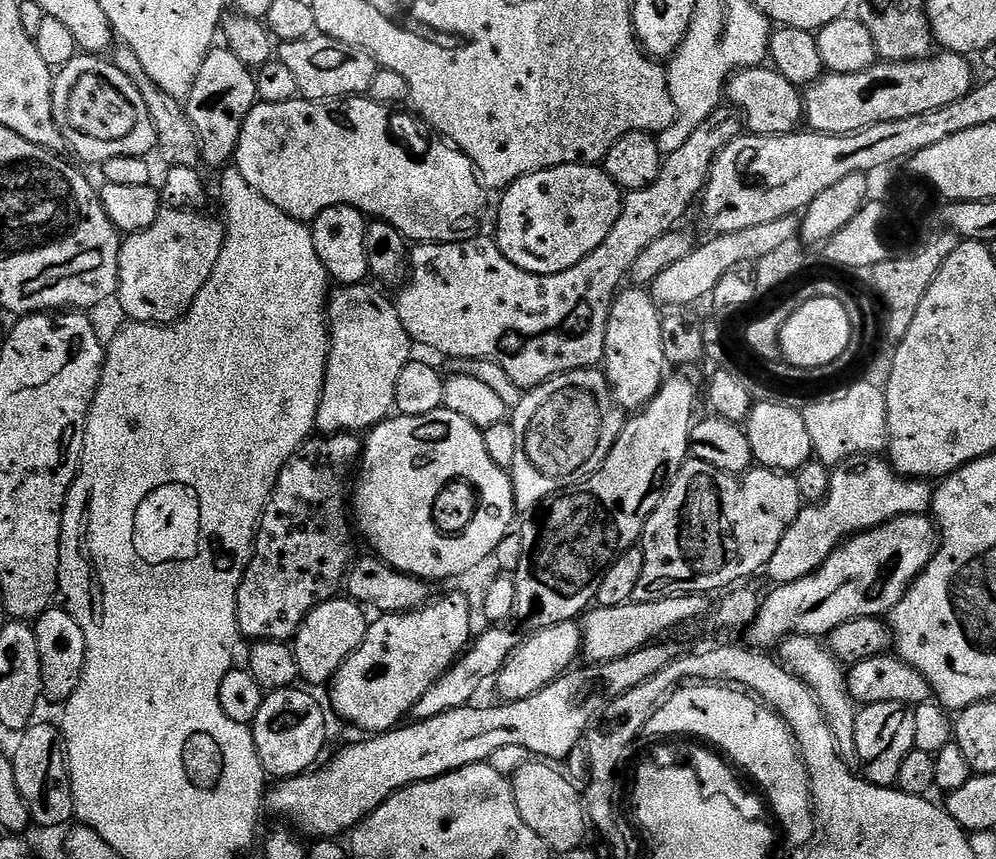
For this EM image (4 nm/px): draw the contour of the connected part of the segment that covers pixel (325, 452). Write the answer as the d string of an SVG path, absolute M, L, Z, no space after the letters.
M341 432L339 434L320 434L315 438L309 438L304 443L303 450L297 452L295 456L291 456L286 462L286 466L276 483L276 488L272 491L272 497L268 500L267 506L264 507L264 517L260 519L260 526L256 530L256 542L252 549L252 561L248 564L248 568L244 572L244 580L241 582L240 589L238 590L238 626L240 627L241 637L247 638L249 636L249 641L252 642L262 640L291 641L307 616L319 604L324 604L328 600L337 599L339 592L336 591L339 588L341 591L345 587L346 573L350 568L350 559L348 560L348 520L350 524L350 516L349 513L348 516L344 513L344 495L347 492L349 495L350 481L353 479L354 469L357 467L361 456L361 437L350 432Z

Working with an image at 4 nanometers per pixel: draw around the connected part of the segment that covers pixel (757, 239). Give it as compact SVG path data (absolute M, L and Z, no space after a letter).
M783 216L774 222L763 223L747 230L724 232L713 235L708 242L697 245L678 262L668 266L651 282L652 299L662 308L686 308L696 300L709 297L718 282L727 273L735 271L742 264L754 264L762 257L777 250L788 241L796 240L800 231L796 216Z

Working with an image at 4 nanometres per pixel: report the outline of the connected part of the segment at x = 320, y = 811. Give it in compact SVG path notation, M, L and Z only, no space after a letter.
M653 642L645 648L634 650L634 654L626 654L617 660L611 660L605 664L593 664L591 666L573 667L571 670L559 676L553 684L541 692L530 694L530 698L513 700L511 702L496 702L493 708L476 708L469 706L450 710L446 714L438 714L429 720L417 720L397 726L391 732L381 732L360 738L357 744L344 748L321 772L309 771L302 776L289 776L275 781L276 784L267 789L266 808L276 816L288 816L287 823L295 826L305 837L311 838L340 838L340 835L351 833L356 825L361 824L367 816L380 804L385 804L395 792L401 788L408 788L411 784L419 784L421 780L433 780L439 776L445 776L448 772L457 772L459 768L465 768L471 764L483 764L491 761L491 756L504 752L507 748L521 748L524 752L532 752L533 757L543 758L548 762L560 762L564 760L576 747L581 747L585 739L588 725L600 712L608 700L616 700L622 694L642 686L650 678L654 678L662 670L672 667L677 656L681 655L682 648L676 644L664 644L668 642Z

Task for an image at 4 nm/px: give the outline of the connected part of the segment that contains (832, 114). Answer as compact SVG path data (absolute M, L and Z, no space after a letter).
M947 50L937 54L929 55L922 60L897 60L895 62L877 62L872 67L867 68L864 72L858 74L825 74L816 81L815 84L809 84L803 93L804 98L804 120L807 127L813 132L829 132L832 136L841 136L842 134L850 134L851 132L861 132L864 128L874 126L878 122L894 122L898 118L914 118L914 114L926 114L926 110L938 110L938 106L950 106L950 102L958 102L958 98L962 98L967 92L974 87L974 79L972 80L972 68L968 65L969 57L964 54L957 54Z

